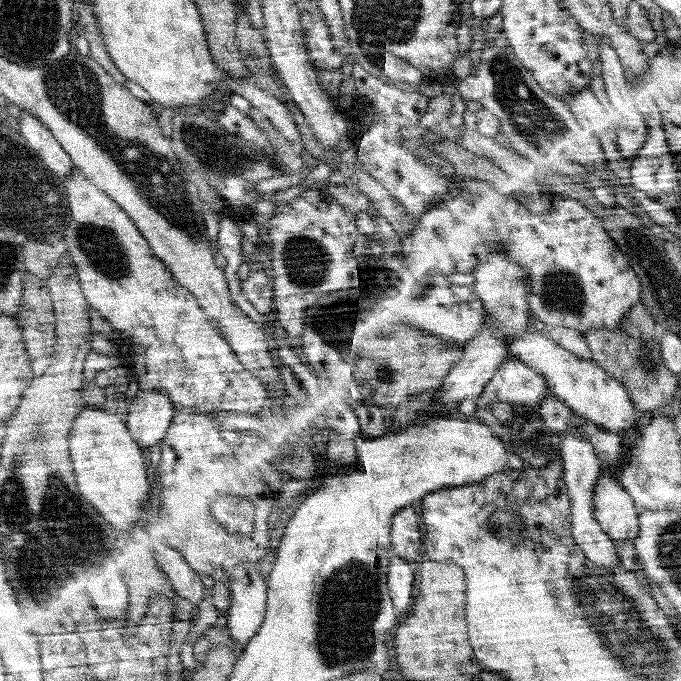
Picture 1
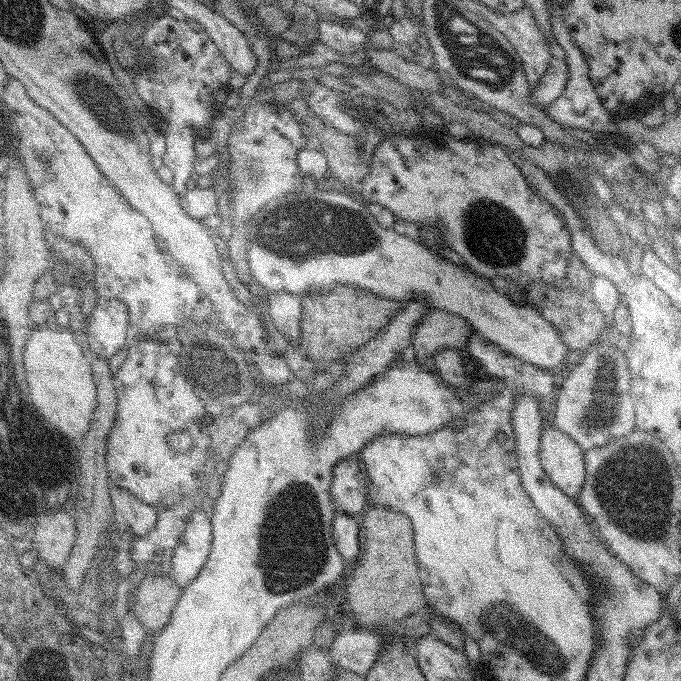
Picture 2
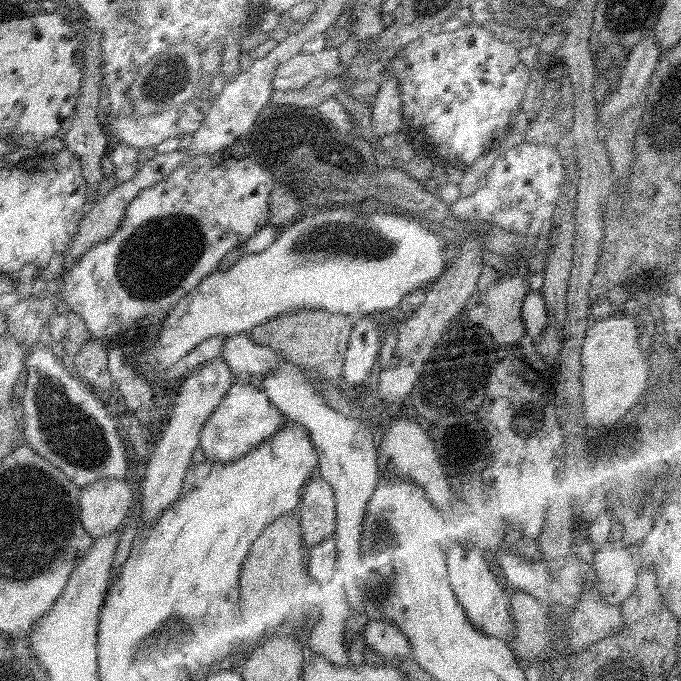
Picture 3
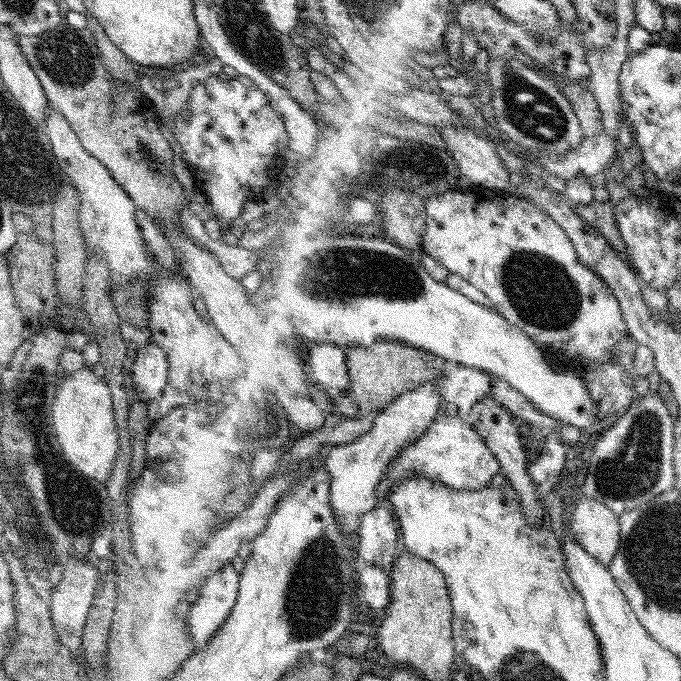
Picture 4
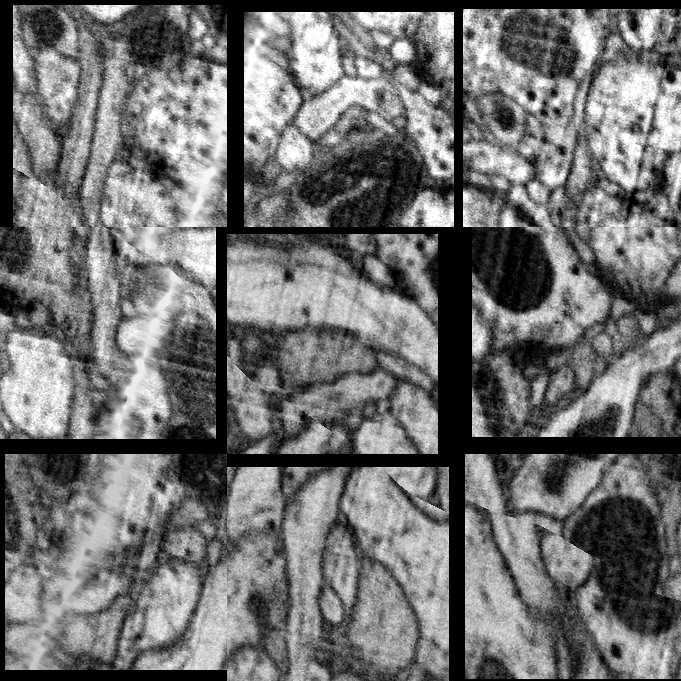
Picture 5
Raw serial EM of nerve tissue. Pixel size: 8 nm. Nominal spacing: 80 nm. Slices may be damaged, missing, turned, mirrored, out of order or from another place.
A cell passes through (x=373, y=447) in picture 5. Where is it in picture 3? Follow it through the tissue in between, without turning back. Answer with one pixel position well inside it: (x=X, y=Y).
(x=243, y=419)

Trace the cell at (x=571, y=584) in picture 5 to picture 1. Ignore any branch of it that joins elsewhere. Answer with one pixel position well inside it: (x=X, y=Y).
(x=616, y=511)

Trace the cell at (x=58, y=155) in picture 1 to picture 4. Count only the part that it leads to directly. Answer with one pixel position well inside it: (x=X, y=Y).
(x=16, y=72)

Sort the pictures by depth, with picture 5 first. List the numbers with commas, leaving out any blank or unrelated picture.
5, 3, 4, 2, 1

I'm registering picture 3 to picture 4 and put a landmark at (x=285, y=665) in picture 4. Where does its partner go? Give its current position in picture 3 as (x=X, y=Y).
(x=400, y=639)

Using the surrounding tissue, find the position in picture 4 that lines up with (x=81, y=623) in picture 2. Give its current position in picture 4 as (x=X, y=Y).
(x=100, y=675)

